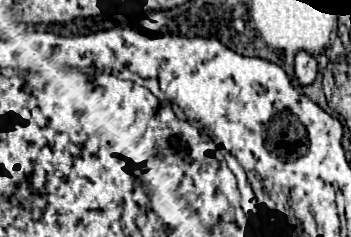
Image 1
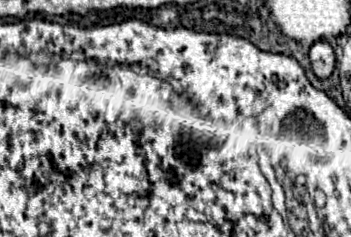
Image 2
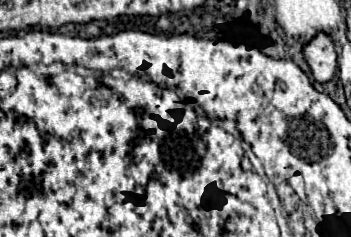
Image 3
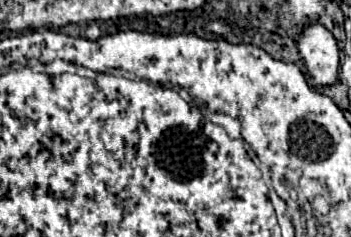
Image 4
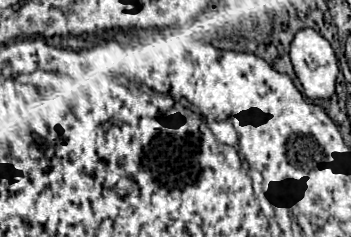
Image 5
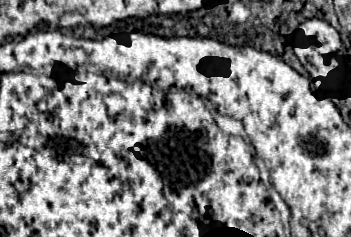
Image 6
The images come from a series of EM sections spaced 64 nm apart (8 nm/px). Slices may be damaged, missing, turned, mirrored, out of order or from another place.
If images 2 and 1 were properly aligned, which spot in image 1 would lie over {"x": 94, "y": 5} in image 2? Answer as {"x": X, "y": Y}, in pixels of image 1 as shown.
{"x": 78, "y": 13}

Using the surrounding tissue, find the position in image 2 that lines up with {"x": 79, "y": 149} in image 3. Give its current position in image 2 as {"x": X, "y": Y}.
{"x": 89, "y": 142}

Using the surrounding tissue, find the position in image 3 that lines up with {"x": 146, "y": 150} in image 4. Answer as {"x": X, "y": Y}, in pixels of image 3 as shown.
{"x": 146, "y": 150}

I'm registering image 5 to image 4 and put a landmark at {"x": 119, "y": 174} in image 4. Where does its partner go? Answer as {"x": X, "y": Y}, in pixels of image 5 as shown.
{"x": 110, "y": 179}

